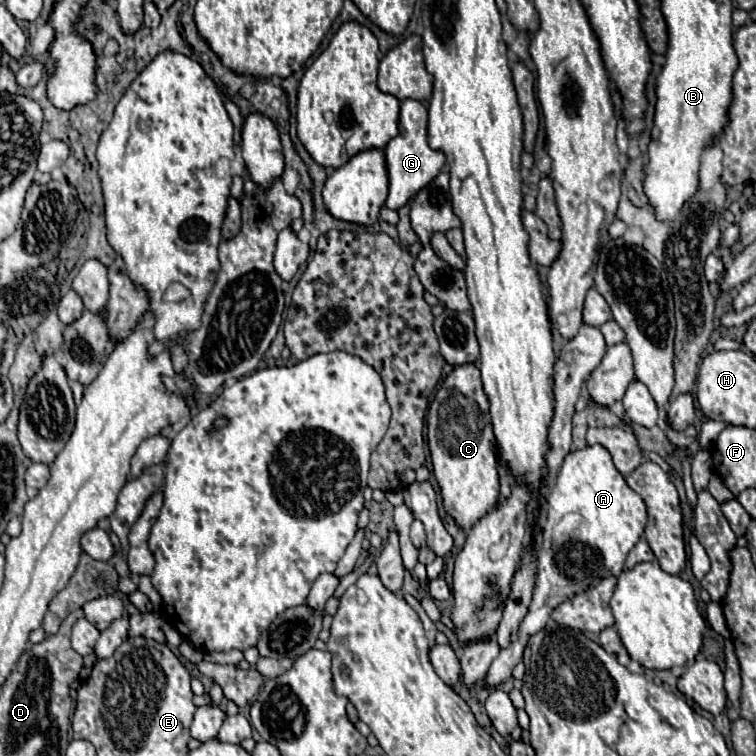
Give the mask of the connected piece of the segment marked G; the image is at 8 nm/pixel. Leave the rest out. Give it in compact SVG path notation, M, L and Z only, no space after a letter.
M405 99L401 103L399 135L385 147L385 161L389 175L389 197L385 205L395 211L411 201L419 189L427 187L439 175L441 167L445 165L445 155L441 151L433 151L427 145L427 107L421 101Z

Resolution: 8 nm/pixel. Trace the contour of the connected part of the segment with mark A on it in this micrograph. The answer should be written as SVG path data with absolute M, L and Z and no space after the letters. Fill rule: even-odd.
M601 445L577 449L565 457L555 487L547 497L545 511L543 543L541 551L537 553L537 587L533 591L529 613L521 623L519 639L507 649L501 649L501 653L491 663L483 681L485 687L499 687L511 679L511 671L523 657L523 647L529 635L541 631L551 621L551 611L559 603L587 591L589 587L595 587L609 575L617 577L625 567L627 553L643 537L647 525L643 499L625 483L623 475L615 469L609 451ZM567 513L579 513L583 523L573 535L553 535L555 525Z

